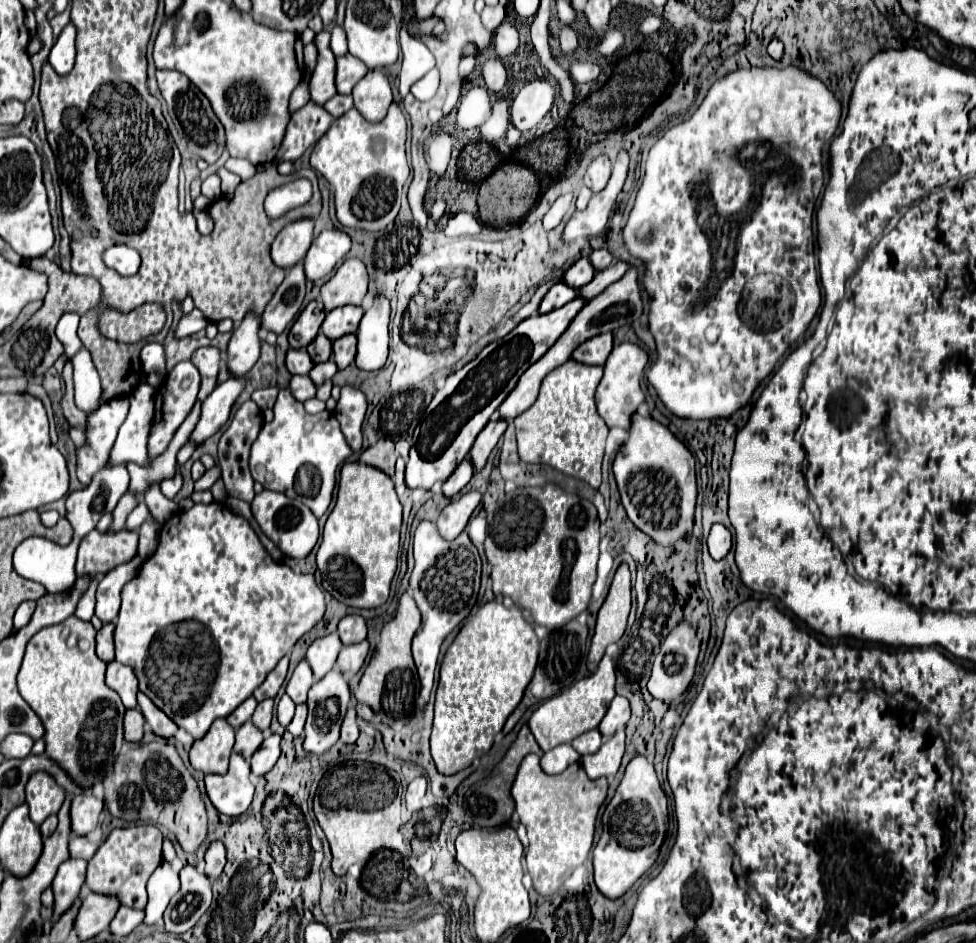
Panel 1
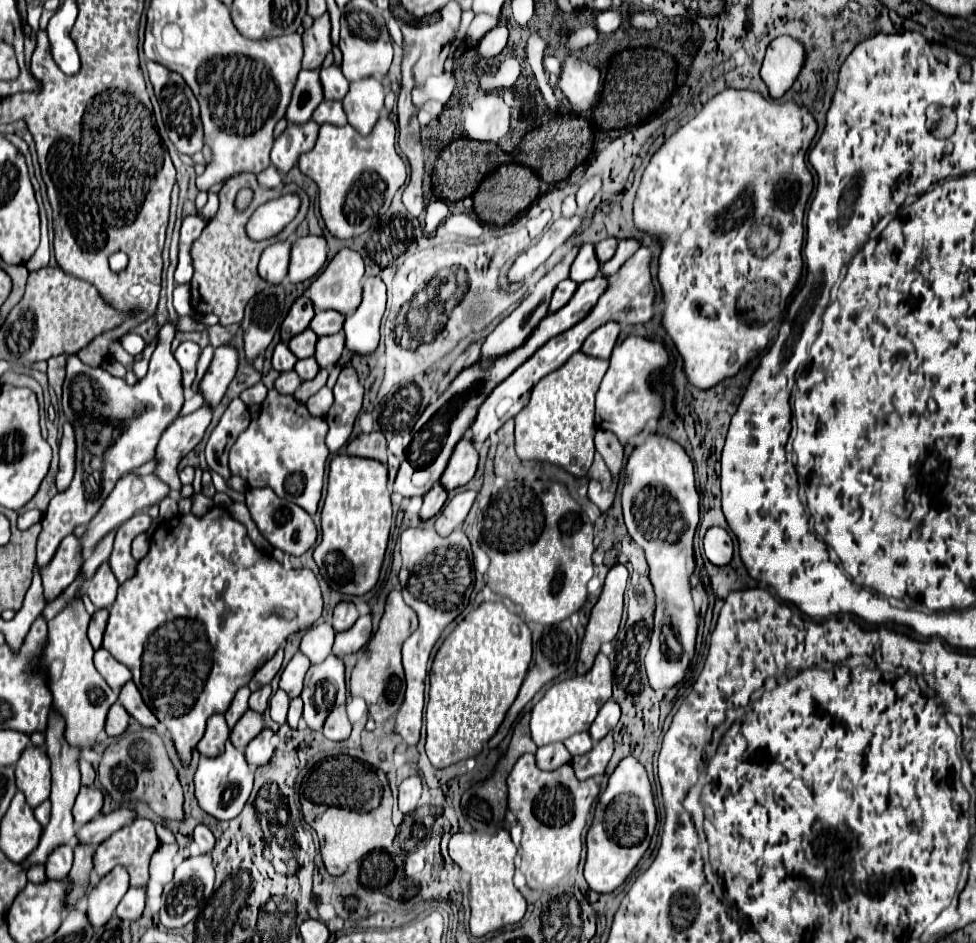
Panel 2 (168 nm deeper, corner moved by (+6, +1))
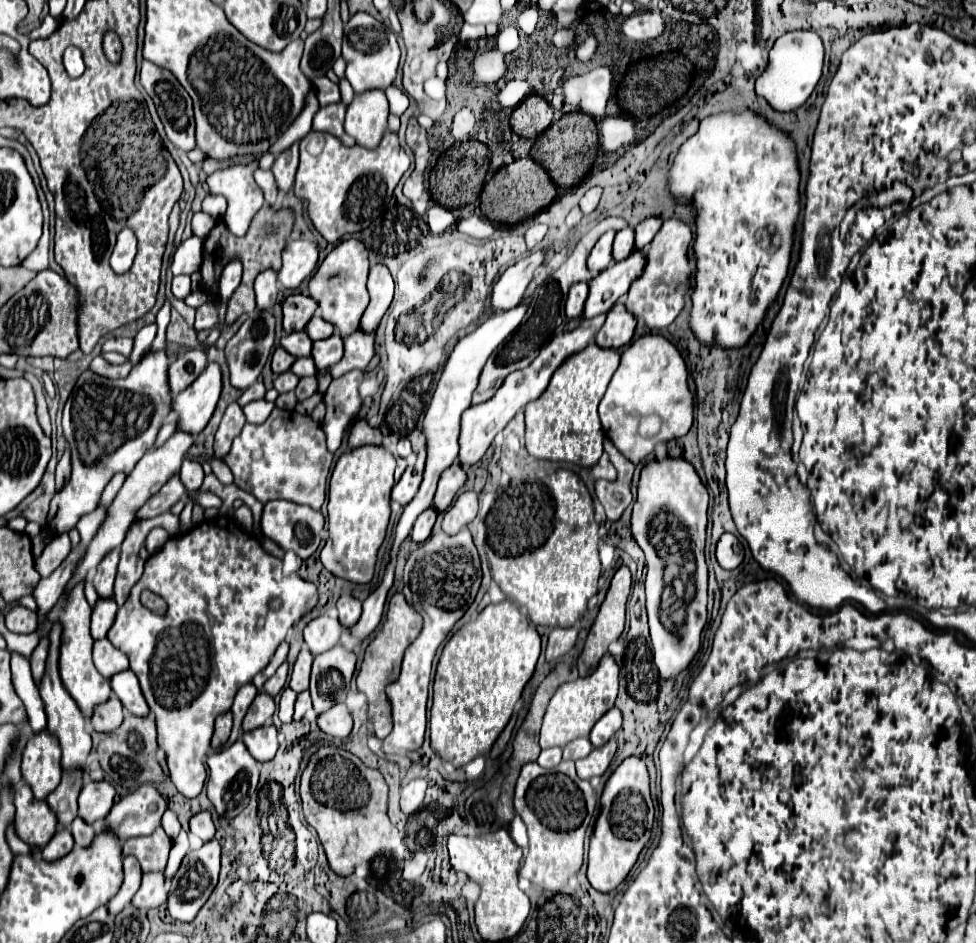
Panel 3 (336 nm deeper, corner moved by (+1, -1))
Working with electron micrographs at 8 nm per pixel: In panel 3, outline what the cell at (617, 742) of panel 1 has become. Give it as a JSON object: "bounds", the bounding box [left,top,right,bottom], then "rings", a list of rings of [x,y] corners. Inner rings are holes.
{"bounds":[576,739,616,779],"rings":[[[610,739],[606,745],[596,747],[588,757],[576,761],[576,771],[580,779],[592,779],[594,775],[604,775],[612,757],[616,753],[616,741]]]}

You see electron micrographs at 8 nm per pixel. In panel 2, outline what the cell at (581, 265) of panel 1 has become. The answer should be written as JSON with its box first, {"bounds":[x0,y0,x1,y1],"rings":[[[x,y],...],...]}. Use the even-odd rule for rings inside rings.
{"bounds":[571,243,599,283],"rings":[[[585,243],[571,265],[571,279],[575,283],[583,283],[583,281],[593,279],[597,275],[597,271],[599,271],[599,261],[595,257],[595,245]]]}

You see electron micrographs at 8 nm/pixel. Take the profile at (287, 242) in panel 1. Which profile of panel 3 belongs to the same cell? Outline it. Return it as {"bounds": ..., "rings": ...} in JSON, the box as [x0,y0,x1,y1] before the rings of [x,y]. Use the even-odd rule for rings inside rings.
{"bounds":[256,269,278,309],"rings":[[[266,269],[256,277],[256,305],[258,309],[270,309],[278,297],[278,271]]]}

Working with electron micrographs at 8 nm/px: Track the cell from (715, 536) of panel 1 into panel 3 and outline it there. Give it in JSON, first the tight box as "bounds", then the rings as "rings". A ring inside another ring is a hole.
{"bounds":[716,533,744,569],"rings":[[[724,533],[716,543],[716,559],[722,569],[736,569],[744,559],[744,549],[732,533]]]}

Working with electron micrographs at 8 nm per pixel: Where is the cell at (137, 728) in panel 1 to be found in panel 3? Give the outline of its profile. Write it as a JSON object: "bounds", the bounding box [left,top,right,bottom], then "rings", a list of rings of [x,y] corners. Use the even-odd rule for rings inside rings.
{"bounds":[92,695,124,733],"rings":[[[112,695],[104,705],[96,707],[94,711],[94,717],[92,717],[92,723],[94,723],[94,729],[100,731],[100,733],[112,733],[116,731],[124,721],[124,715],[122,715],[122,703],[116,695]]]}

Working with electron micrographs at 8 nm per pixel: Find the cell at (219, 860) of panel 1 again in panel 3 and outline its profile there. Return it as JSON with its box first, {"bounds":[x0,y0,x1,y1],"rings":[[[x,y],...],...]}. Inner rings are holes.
{"bounds":[189,811,214,848],"rings":[[[208,811],[204,813],[198,813],[190,819],[190,833],[189,841],[190,848],[200,848],[208,841],[214,839],[214,823],[212,823],[212,817]]]}

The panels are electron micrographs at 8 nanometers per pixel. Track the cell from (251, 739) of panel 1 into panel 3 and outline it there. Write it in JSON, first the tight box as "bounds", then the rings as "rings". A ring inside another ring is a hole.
{"bounds":[242,693,274,733],"rings":[[[258,693],[256,699],[252,701],[246,717],[244,717],[244,723],[242,723],[242,733],[248,733],[252,729],[258,729],[262,725],[268,723],[268,719],[274,715],[274,699],[266,693]]]}

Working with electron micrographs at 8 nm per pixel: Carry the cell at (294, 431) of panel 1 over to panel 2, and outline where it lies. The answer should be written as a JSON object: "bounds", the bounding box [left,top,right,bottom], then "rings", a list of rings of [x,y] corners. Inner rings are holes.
{"bounds":[229,389,329,515],"rings":[[[271,389],[261,405],[259,417],[249,423],[247,431],[243,431],[231,447],[229,469],[233,475],[243,477],[251,489],[271,487],[277,497],[289,499],[315,515],[325,479],[325,463],[329,457],[325,435],[325,419],[309,415],[303,403]]]}

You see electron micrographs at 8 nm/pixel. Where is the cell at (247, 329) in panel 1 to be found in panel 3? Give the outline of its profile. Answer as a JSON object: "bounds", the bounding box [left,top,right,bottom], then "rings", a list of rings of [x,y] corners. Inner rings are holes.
{"bounds":[172,363,222,435],"rings":[[[210,363],[206,371],[172,401],[172,409],[180,413],[178,429],[198,435],[210,421],[222,393],[222,371],[218,363]]]}

